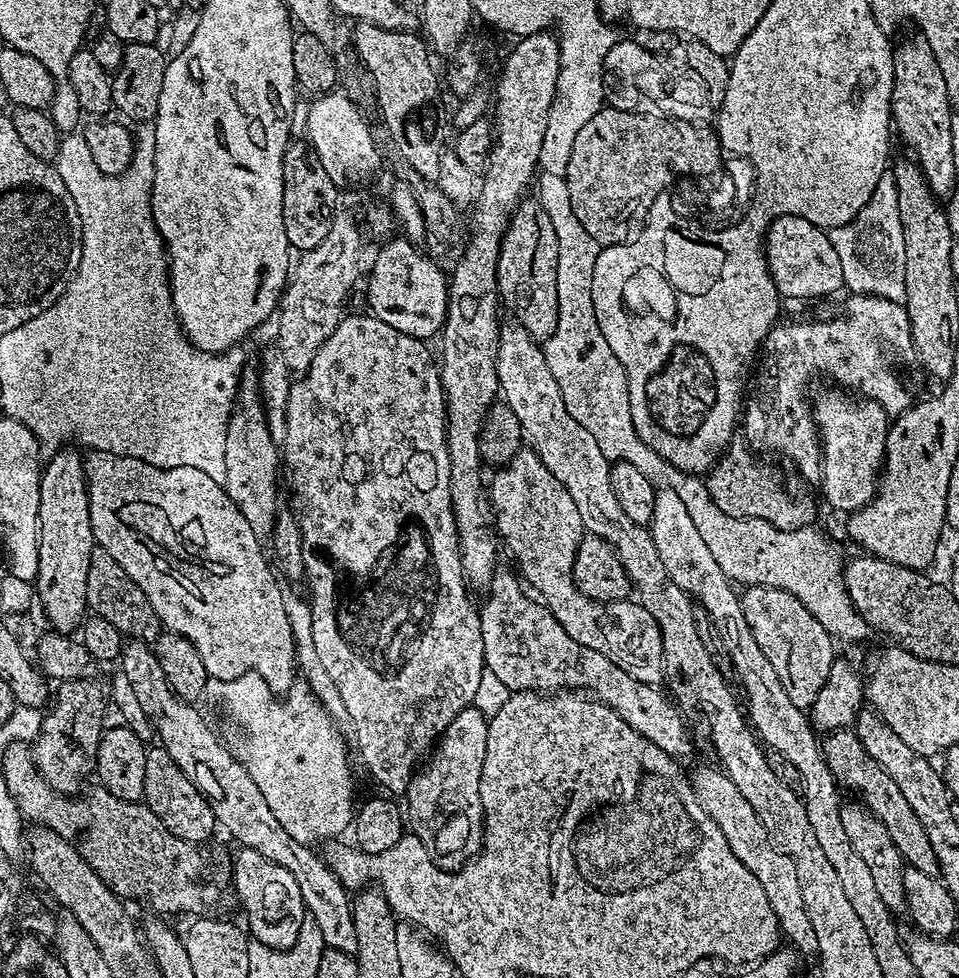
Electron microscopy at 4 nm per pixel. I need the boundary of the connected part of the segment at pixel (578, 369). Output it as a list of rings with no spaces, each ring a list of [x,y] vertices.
[[[541,173],[536,180],[540,202],[558,236],[558,310],[560,324],[572,336],[553,334],[543,341],[544,357],[562,390],[562,402],[576,420],[582,422],[598,442],[609,462],[625,459],[631,448],[638,448],[640,436],[632,425],[628,401],[628,368],[616,357],[613,341],[596,320],[592,301],[594,262],[598,262],[601,245],[590,237],[579,222],[570,203],[568,181],[560,175]]]

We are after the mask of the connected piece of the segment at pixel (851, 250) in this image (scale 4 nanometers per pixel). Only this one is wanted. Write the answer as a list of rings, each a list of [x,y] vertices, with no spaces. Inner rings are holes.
[[[885,171],[870,202],[851,222],[829,229],[828,235],[840,259],[844,286],[853,295],[883,295],[883,284],[901,287],[905,280],[906,244],[893,171]]]

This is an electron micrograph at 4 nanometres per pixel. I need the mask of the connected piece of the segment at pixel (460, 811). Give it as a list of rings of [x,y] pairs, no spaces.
[[[475,706],[463,708],[431,749],[427,757],[428,769],[421,776],[420,773],[413,775],[408,783],[407,815],[412,815],[418,823],[424,824],[428,831],[427,839],[437,853],[468,851],[468,854],[475,854],[480,851],[483,815],[480,779],[482,762],[486,758],[488,721],[489,717],[484,716]]]

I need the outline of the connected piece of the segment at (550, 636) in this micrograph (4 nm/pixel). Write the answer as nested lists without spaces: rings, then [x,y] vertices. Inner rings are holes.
[[[512,564],[502,565],[493,574],[488,601],[482,604],[480,611],[484,667],[492,670],[512,692],[556,694],[561,690],[589,688],[592,691],[589,693],[602,704],[616,700],[612,680],[608,680],[608,657],[574,642],[574,638],[562,630],[550,609],[536,597],[536,589],[514,570]]]

